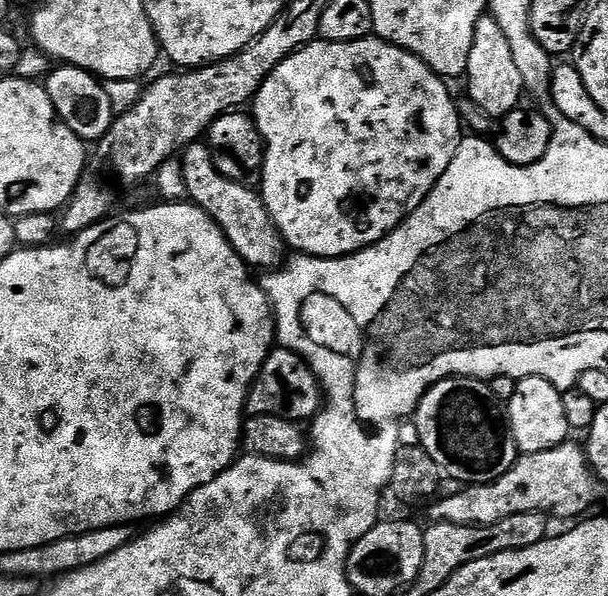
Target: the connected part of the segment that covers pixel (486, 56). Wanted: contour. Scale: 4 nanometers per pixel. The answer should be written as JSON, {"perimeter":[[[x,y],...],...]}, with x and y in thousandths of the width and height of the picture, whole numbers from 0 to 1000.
{"perimeter":[[[796,27],[783,40],[783,54],[776,60],[776,87],[770,87],[770,114],[763,126],[763,139],[766,138],[765,156],[771,164],[783,171],[803,193],[803,196],[826,201],[834,191],[840,191],[844,185],[854,183],[852,171],[862,159],[865,151],[865,136],[859,131],[860,112],[845,99],[845,77],[839,72],[834,45],[829,45],[816,35],[811,27]]]}

